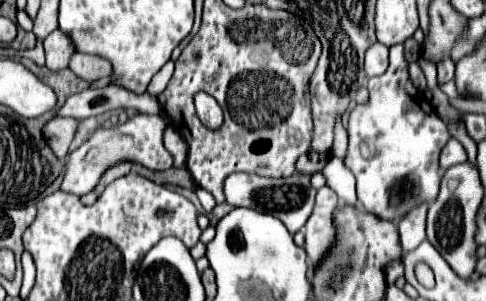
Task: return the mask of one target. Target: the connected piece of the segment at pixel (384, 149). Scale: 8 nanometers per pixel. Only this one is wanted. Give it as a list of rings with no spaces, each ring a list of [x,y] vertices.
[[[404,45],[390,47],[390,67],[384,75],[368,79],[368,103],[354,105],[348,113],[348,151],[344,165],[356,177],[362,207],[388,221],[400,221],[406,211],[422,201],[434,201],[440,185],[438,157],[450,133],[438,119],[408,75]]]

